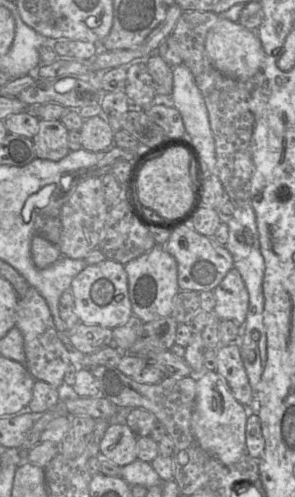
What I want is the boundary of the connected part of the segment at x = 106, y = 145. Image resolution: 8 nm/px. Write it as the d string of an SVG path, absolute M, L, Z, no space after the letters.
M94 116L84 120L80 139L82 148L90 152L106 152L114 145L114 133L104 116Z

